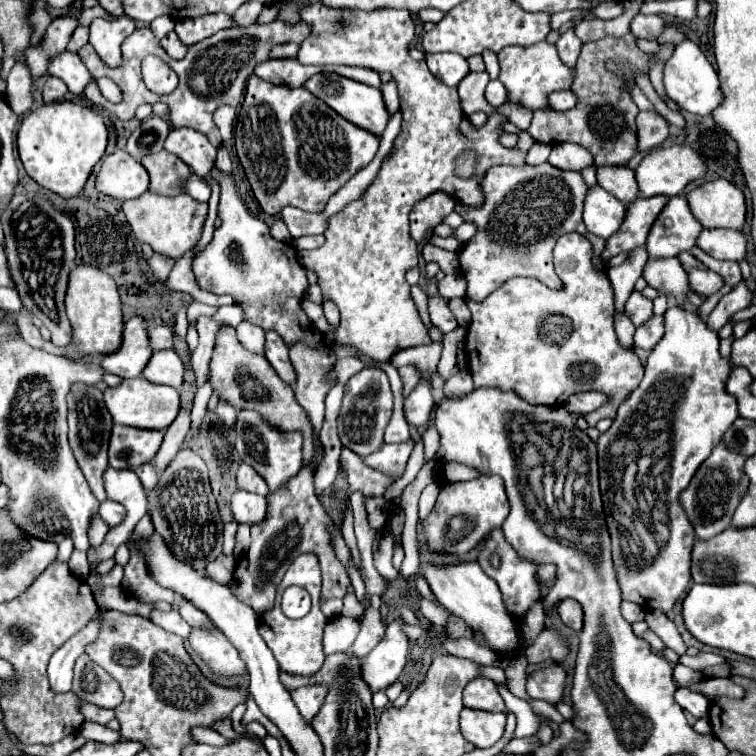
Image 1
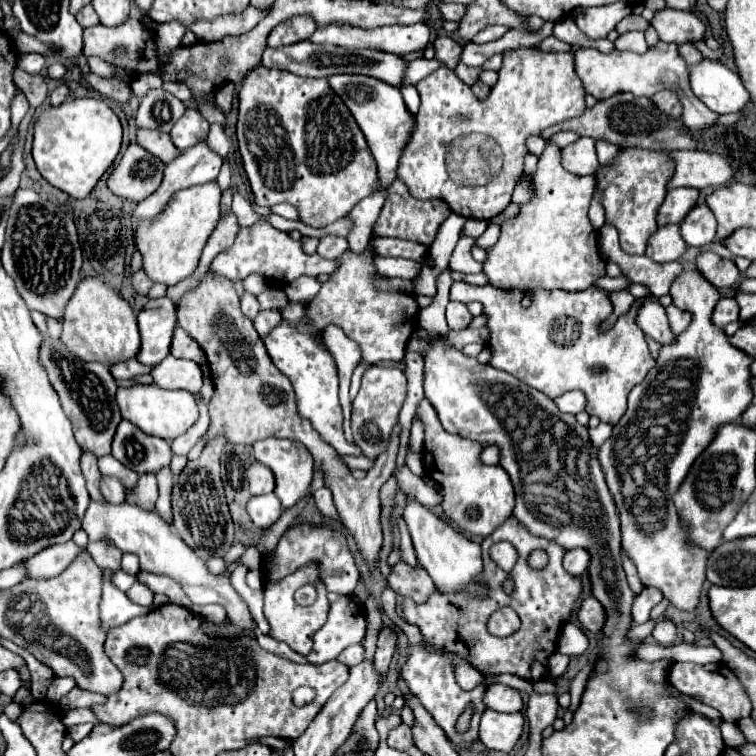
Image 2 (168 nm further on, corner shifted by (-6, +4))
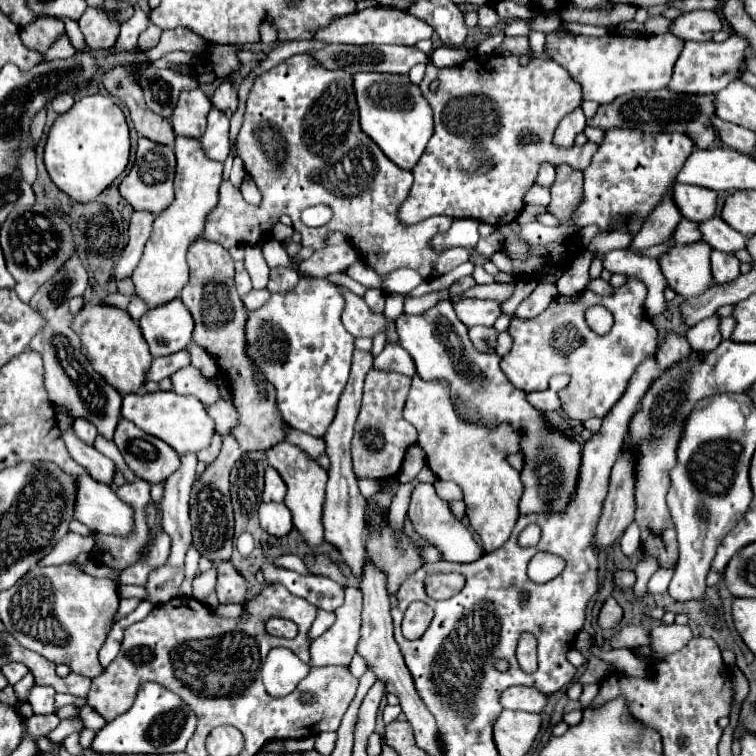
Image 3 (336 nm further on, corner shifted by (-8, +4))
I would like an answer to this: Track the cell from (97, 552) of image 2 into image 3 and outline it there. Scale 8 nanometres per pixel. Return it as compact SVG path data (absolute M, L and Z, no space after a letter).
M68 533L42 561L38 561L38 565L48 567L48 565L70 563L78 553L88 553L92 549L94 549L94 535L80 537L76 533Z

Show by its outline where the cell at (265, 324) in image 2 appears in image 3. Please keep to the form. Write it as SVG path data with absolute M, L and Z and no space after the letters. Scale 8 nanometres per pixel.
M262 289L262 291L250 291L242 301L244 301L246 309L250 311L250 309L260 309L260 305L264 305L268 301L268 297L270 297L270 293L266 289Z

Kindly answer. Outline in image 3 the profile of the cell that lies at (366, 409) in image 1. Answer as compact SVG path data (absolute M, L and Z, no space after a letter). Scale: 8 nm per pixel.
M370 369L364 381L364 397L360 415L354 427L352 439L352 461L356 477L374 477L374 479L392 479L398 475L402 467L404 453L410 445L416 443L416 429L404 421L402 407L410 389L410 377L394 373Z

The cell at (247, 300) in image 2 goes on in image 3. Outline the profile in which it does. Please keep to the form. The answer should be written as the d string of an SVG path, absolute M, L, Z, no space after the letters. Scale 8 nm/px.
M246 271L236 273L236 289L238 289L240 297L244 297L244 295L248 295L248 291L252 291L252 283L250 283L250 277Z

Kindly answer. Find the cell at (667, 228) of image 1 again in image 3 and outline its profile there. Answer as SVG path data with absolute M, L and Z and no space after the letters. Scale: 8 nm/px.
M716 215L710 217L708 221L702 221L698 227L702 233L702 241L706 241L712 249L734 253L736 249L744 249L746 245L746 237L742 237L738 231L728 227L728 223L724 223Z

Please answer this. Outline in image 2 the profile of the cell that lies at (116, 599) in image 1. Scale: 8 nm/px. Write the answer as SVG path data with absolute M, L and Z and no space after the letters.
M118 569L118 571L112 571L112 583L114 583L118 589L126 591L126 589L130 589L130 585L136 583L136 579L134 579L132 575L124 573L122 569Z

